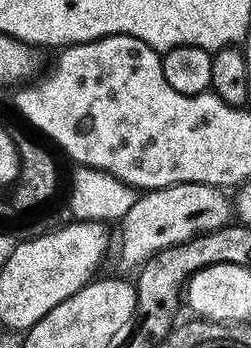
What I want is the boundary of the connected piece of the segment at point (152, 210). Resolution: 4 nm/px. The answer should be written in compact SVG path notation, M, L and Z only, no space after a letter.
M178 183L162 187L156 191L145 191L138 196L133 205L121 221L123 232L119 235L119 263L125 270L134 272L142 268L155 256L160 255L165 249L176 247L182 243L193 241L199 235L207 235L210 231L216 231L228 226L233 219L233 203L228 192L221 187L211 187L208 183Z

